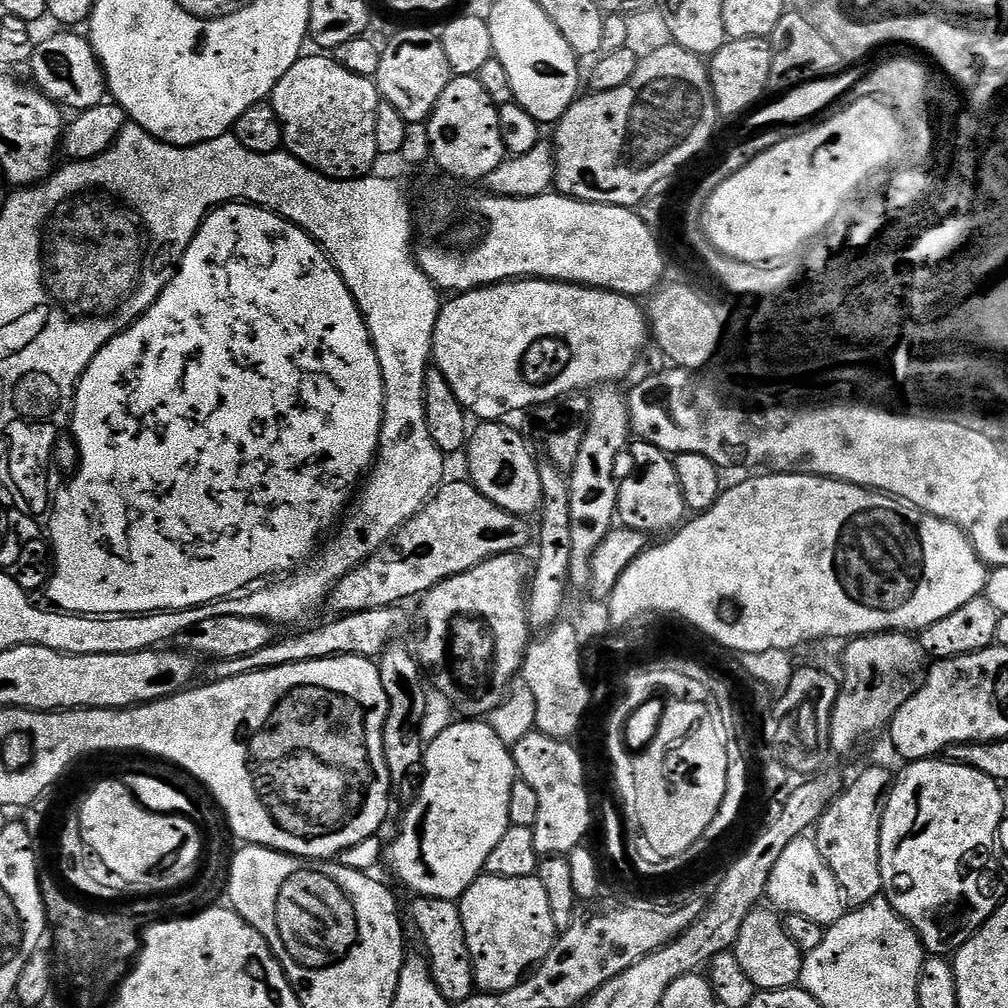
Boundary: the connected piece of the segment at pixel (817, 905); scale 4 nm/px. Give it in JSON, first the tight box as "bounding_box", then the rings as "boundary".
{"bounding_box":[766,834,846,926],"boundary":[[[808,834],[794,838],[794,842],[782,850],[778,862],[774,862],[774,870],[770,870],[768,879],[766,900],[777,913],[810,918],[810,922],[825,926],[838,922],[846,911],[838,882],[830,866],[826,866],[826,858],[822,858],[815,839]]]}

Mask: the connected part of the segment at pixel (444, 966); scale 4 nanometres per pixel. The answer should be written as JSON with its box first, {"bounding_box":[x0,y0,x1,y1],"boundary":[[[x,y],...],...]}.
{"bounding_box":[412,896,476,1002],"boundary":[[[433,896],[413,899],[412,920],[424,939],[423,951],[428,961],[428,971],[438,990],[448,1000],[459,1002],[473,995],[476,979],[472,973],[470,950],[466,946],[466,934],[462,930],[462,914],[455,900],[443,900]]]}

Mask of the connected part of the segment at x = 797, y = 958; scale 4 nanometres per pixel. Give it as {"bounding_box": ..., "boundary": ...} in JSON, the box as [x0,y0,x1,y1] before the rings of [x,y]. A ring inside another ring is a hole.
{"bounding_box":[734,906,804,992],"boundary":[[[757,906],[748,915],[746,922],[742,922],[734,951],[739,965],[742,970],[746,970],[746,975],[750,977],[750,982],[754,982],[757,990],[769,992],[799,985],[804,956],[785,930],[781,917],[771,907]]]}

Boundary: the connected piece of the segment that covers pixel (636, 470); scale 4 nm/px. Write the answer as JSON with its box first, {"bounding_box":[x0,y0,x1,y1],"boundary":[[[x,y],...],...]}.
{"bounding_box":[616,440,686,534],"boundary":[[[636,440],[631,445],[630,454],[631,452],[632,473],[619,481],[616,508],[619,523],[623,527],[633,528],[645,534],[668,534],[679,529],[685,519],[686,505],[682,486],[678,486],[678,474],[673,457],[644,440]]]}

